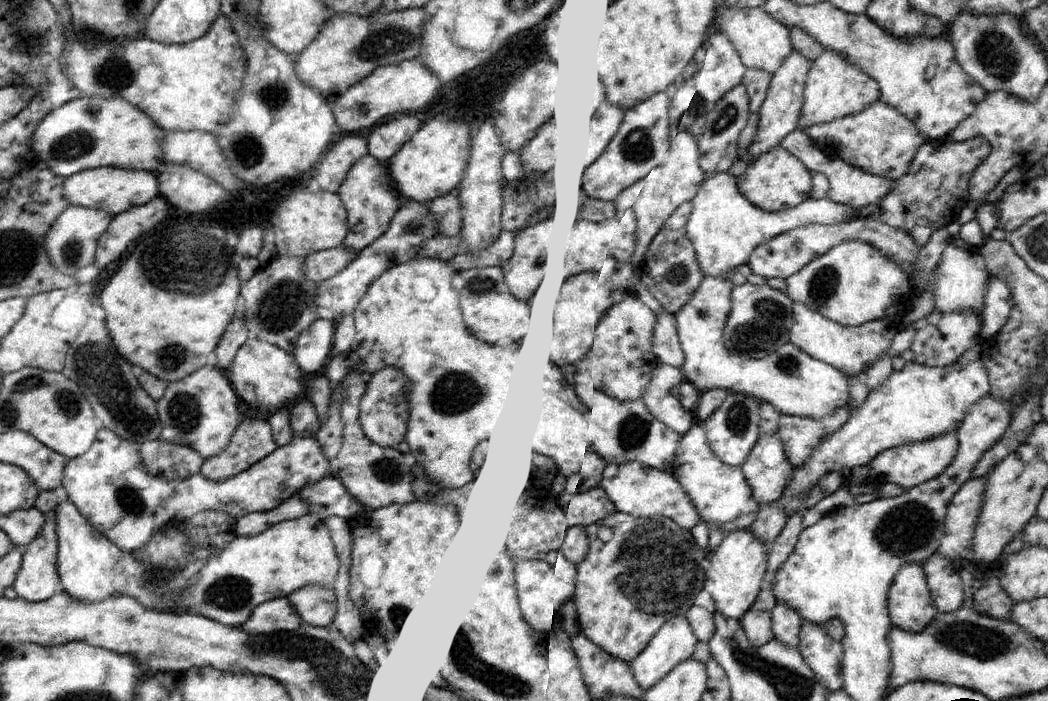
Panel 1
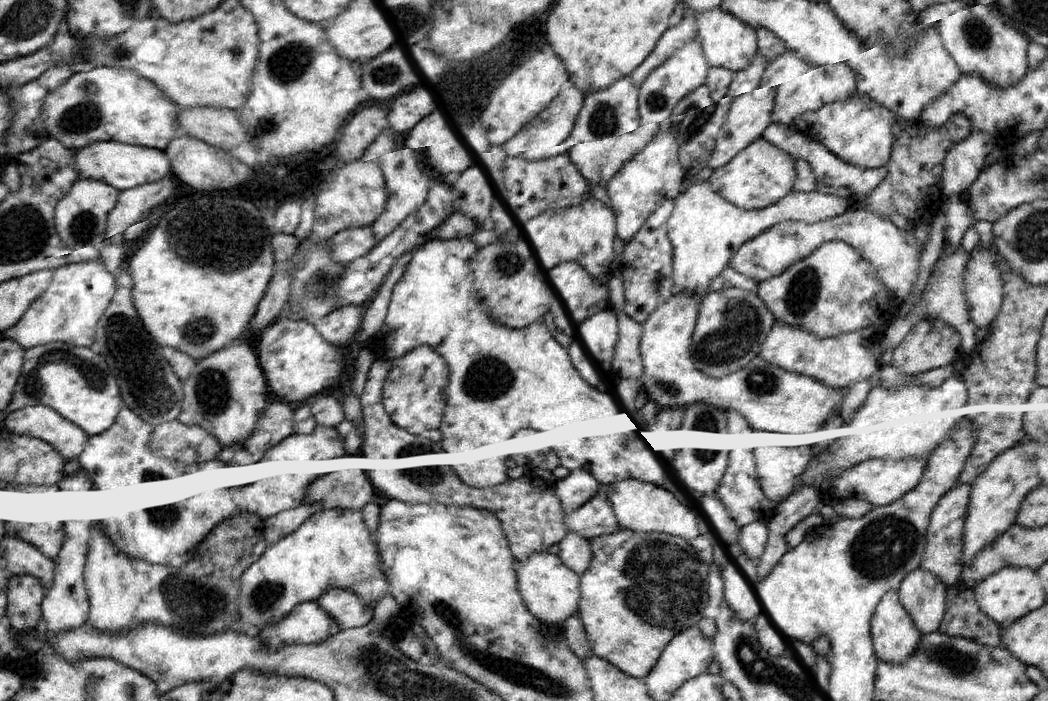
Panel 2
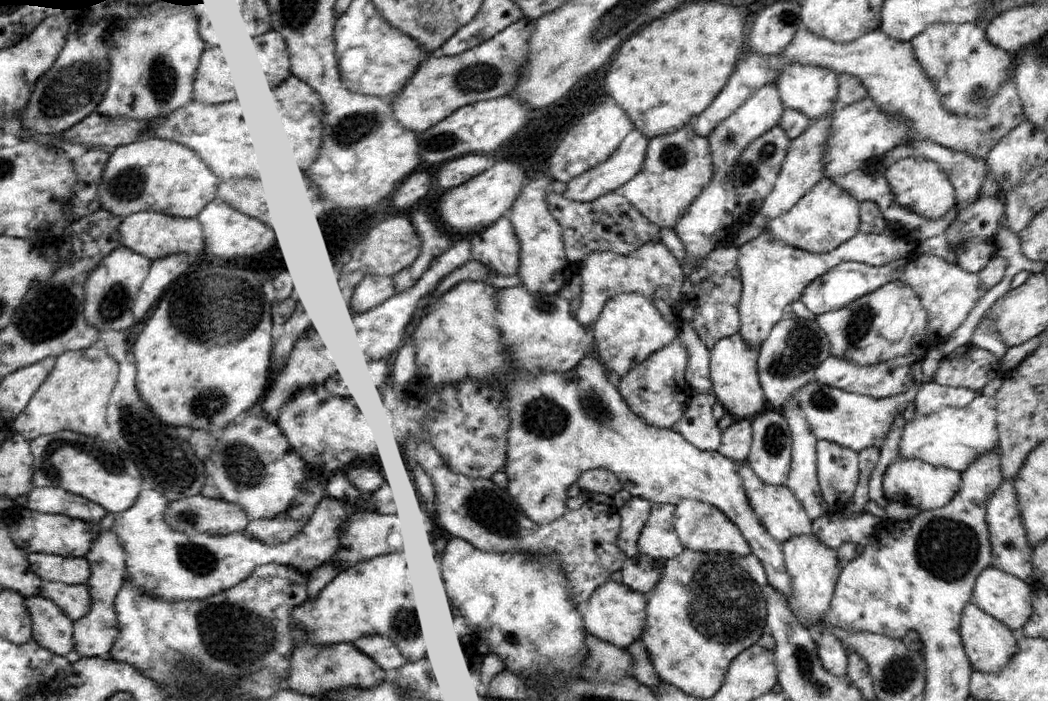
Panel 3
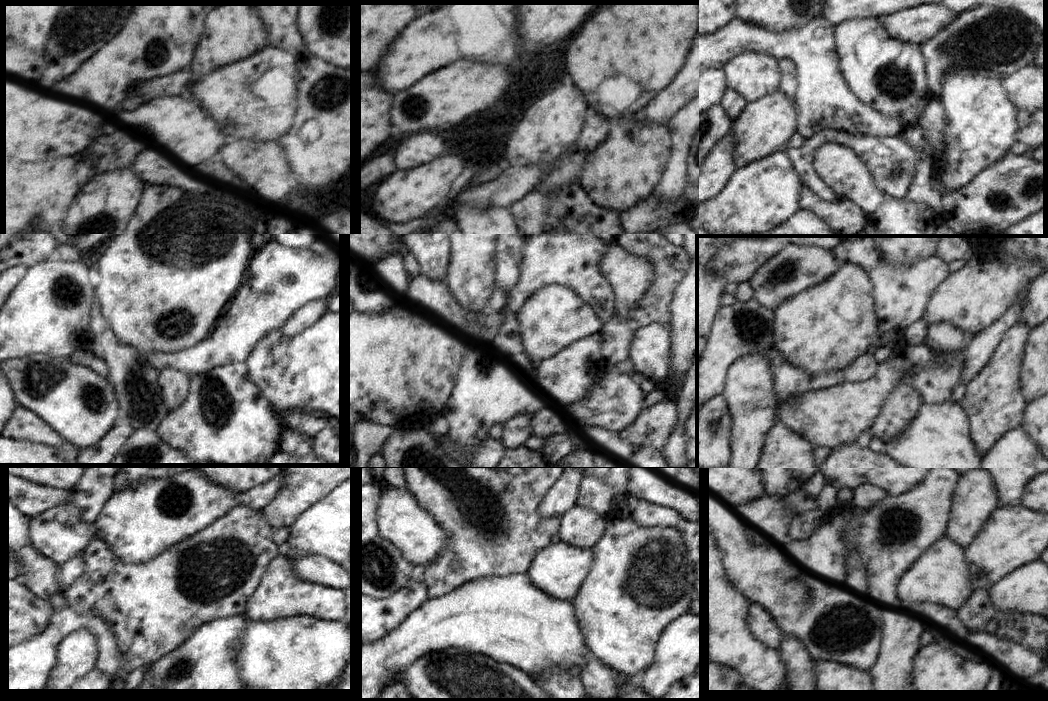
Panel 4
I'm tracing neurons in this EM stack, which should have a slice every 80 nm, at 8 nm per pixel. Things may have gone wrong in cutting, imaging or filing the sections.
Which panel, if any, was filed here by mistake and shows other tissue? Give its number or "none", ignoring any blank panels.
none

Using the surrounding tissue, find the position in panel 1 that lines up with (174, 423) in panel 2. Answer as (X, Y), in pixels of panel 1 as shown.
(153, 446)

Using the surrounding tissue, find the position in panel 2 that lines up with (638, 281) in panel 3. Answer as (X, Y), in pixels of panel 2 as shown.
(573, 250)

